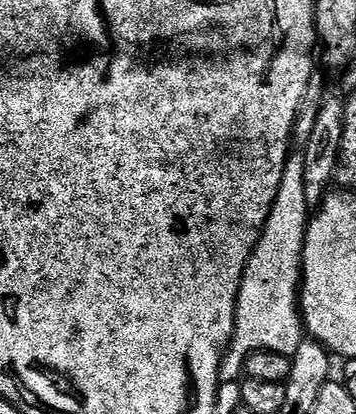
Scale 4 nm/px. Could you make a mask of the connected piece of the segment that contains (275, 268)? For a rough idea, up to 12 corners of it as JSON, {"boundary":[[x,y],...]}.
{"boundary":[[303,155],[243,273],[219,377],[305,341],[299,295],[312,203]]}

